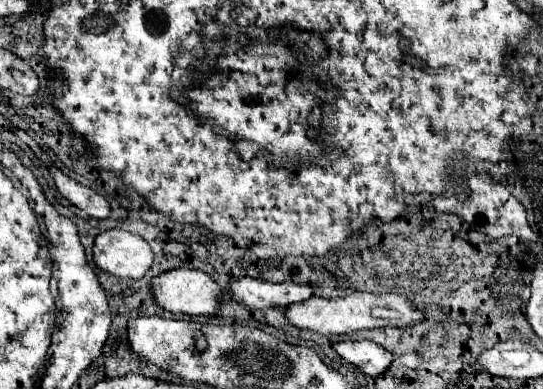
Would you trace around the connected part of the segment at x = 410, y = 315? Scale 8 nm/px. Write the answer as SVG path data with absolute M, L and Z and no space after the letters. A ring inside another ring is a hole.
M356 291L352 295L336 297L336 299L324 299L312 295L308 301L290 305L286 317L292 325L322 335L344 335L360 329L378 329L378 327L412 327L426 321L426 313L420 311L404 295L396 295L396 293L374 295L368 291Z

